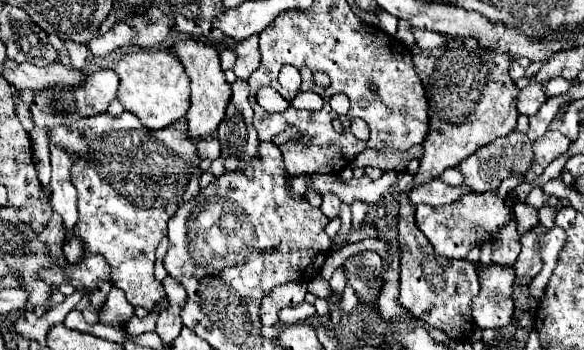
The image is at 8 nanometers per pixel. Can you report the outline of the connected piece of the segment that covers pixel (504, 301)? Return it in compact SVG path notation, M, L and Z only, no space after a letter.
M475 263L481 291L471 301L471 315L481 329L497 329L507 325L513 315L513 283L515 269L501 265Z

